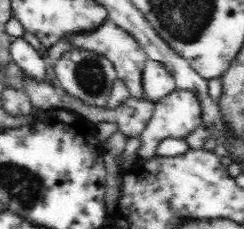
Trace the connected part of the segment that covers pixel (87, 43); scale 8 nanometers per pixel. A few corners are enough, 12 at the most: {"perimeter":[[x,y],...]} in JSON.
{"perimeter":[[107,18],[65,41],[114,64],[130,97],[146,99],[148,58],[130,32]]}

